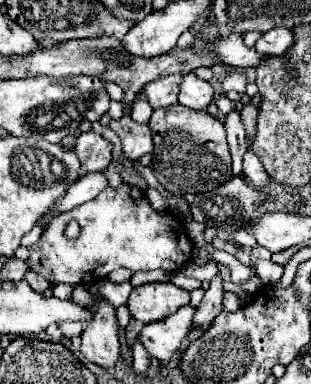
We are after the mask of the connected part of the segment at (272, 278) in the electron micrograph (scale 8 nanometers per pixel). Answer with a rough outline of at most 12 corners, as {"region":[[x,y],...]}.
{"region":[[258,260],[256,274],[264,284],[282,278],[282,264]]}

